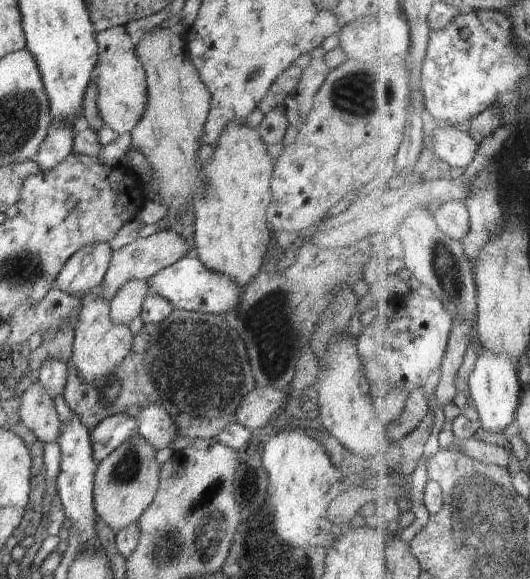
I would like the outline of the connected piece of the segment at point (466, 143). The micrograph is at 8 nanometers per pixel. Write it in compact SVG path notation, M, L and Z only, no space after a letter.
M430 123L435 141L435 153L450 166L468 167L477 158L480 142L472 135L452 125Z

